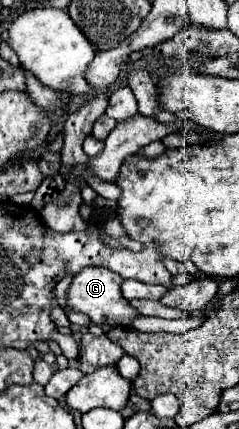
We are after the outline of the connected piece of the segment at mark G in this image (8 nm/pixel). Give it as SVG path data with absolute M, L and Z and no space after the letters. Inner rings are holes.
M86 266L80 274L72 278L72 284L66 292L66 310L82 312L86 314L94 324L102 326L128 326L138 312L128 304L126 298L120 294L120 282L122 278L110 272L108 268L102 266Z

